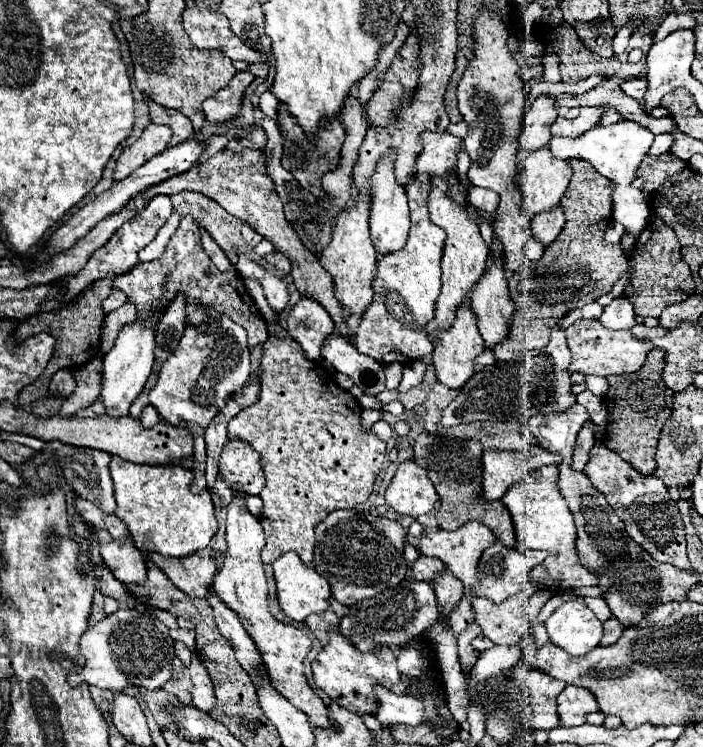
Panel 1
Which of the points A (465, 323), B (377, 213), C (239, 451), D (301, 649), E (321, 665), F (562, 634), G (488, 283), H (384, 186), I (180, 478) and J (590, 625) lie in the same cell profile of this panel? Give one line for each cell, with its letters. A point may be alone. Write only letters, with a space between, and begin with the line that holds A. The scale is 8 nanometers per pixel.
A
B H
C
D
E
F J
G
I

